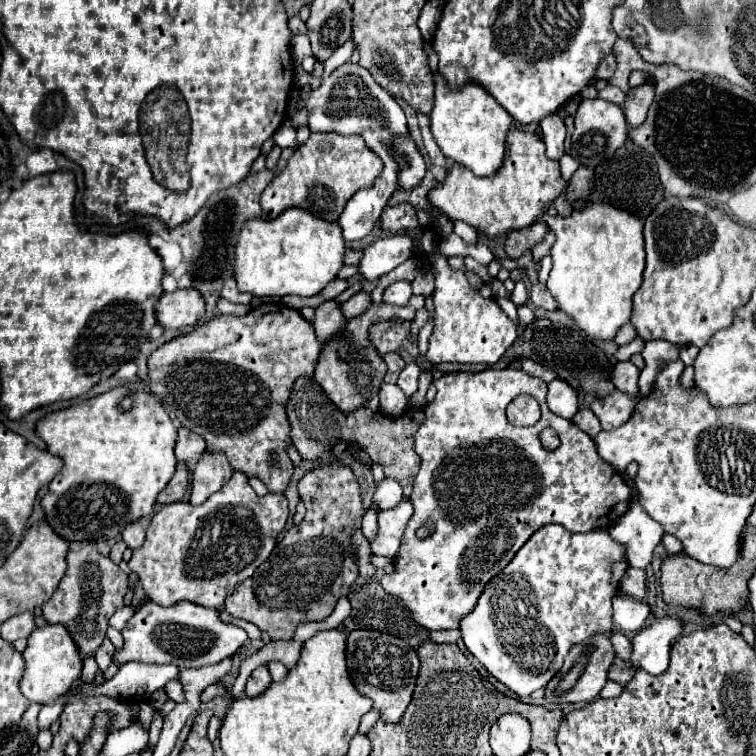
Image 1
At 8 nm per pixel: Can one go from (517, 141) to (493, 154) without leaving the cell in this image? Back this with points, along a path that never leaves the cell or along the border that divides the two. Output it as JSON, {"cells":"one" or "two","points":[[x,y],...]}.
{"cells":"two","points":[[455,164],[461,164],[479,177],[497,175],[502,169],[502,164],[504,164],[506,138],[513,127]]}

